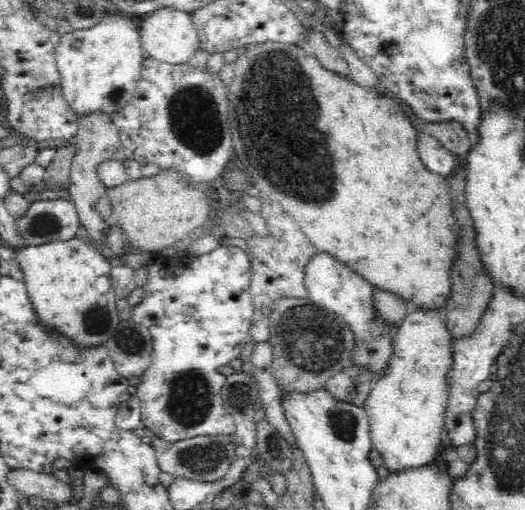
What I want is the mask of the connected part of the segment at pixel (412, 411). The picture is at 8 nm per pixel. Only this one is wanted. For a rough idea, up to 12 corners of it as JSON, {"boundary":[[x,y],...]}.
{"boundary":[[413,310],[364,404],[390,474],[446,444],[452,336]]}

